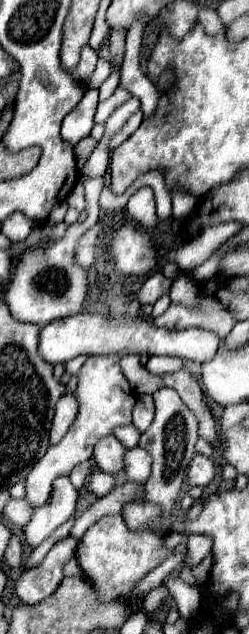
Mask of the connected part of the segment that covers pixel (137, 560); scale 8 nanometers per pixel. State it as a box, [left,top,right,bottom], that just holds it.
[77,515,171,601]

